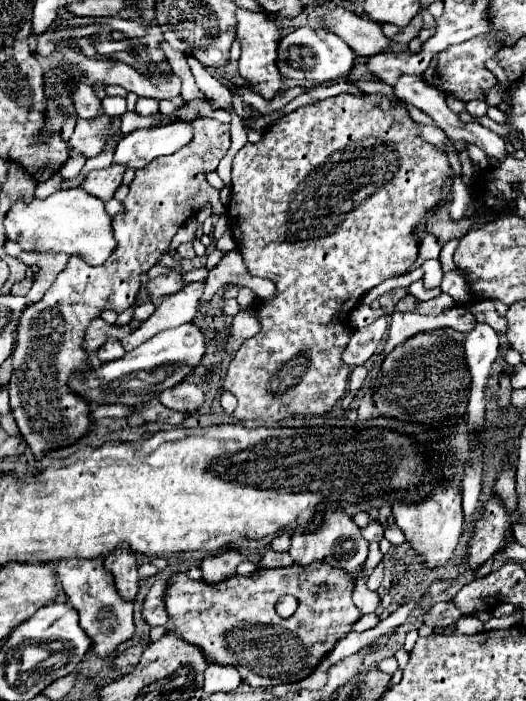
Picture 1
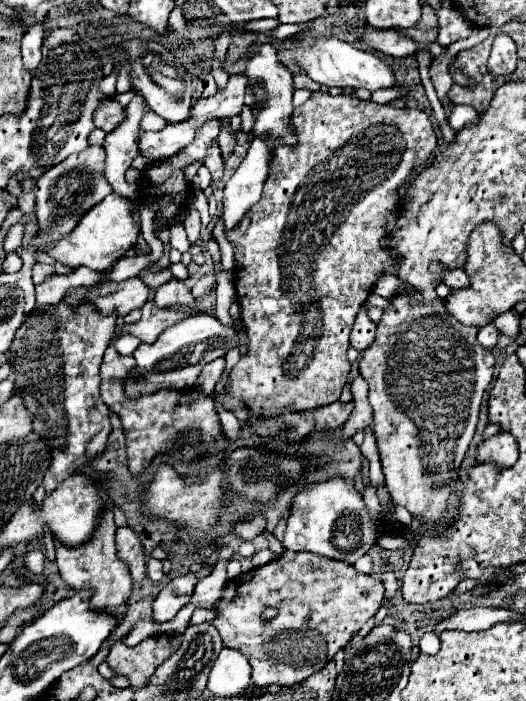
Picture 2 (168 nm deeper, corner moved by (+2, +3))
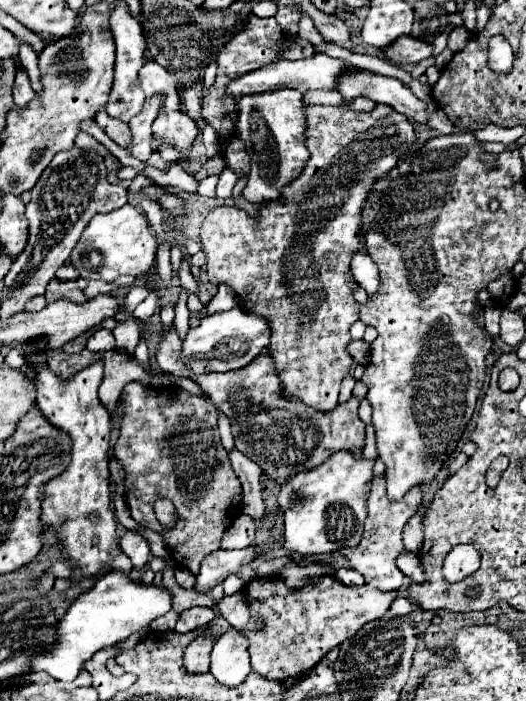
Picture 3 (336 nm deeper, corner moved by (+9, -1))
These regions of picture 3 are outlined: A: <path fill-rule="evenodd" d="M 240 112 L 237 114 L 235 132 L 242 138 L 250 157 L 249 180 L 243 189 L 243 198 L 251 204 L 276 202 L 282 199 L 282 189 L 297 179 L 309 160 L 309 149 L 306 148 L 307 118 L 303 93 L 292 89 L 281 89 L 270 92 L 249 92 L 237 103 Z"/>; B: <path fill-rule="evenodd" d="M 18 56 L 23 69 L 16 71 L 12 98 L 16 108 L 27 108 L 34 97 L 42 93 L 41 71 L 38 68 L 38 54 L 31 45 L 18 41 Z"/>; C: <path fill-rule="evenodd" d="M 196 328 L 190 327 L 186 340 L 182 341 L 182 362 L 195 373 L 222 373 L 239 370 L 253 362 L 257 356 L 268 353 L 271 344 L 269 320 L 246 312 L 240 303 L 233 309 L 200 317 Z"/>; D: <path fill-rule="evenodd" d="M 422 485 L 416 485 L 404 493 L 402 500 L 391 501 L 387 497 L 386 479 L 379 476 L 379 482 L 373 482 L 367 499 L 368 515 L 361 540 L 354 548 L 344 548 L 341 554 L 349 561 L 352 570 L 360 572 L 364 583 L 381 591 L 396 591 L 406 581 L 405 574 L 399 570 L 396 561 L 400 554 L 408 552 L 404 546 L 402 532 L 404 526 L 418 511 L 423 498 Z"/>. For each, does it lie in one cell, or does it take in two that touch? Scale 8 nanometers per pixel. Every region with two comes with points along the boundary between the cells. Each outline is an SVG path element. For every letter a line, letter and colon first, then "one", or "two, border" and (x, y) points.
A: one
B: two, border (24, 68), (29, 82), (35, 96)
C: one
D: one

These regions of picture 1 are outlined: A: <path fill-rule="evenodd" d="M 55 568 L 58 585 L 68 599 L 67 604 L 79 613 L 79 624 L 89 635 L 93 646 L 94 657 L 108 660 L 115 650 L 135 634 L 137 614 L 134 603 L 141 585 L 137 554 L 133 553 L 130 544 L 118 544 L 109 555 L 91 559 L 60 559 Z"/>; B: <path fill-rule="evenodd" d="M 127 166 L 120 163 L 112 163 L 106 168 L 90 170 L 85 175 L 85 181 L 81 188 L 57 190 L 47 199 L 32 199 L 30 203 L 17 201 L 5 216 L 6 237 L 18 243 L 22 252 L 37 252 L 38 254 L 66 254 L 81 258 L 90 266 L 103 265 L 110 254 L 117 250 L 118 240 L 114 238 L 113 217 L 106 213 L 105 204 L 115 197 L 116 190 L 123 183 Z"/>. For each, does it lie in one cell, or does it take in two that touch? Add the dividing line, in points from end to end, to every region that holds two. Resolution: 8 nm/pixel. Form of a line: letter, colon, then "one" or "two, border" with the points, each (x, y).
A: two, border (105, 556), (104, 567), (113, 576), (117, 592), (124, 598), (132, 600)
B: two, border (81, 188), (93, 194), (105, 203)

